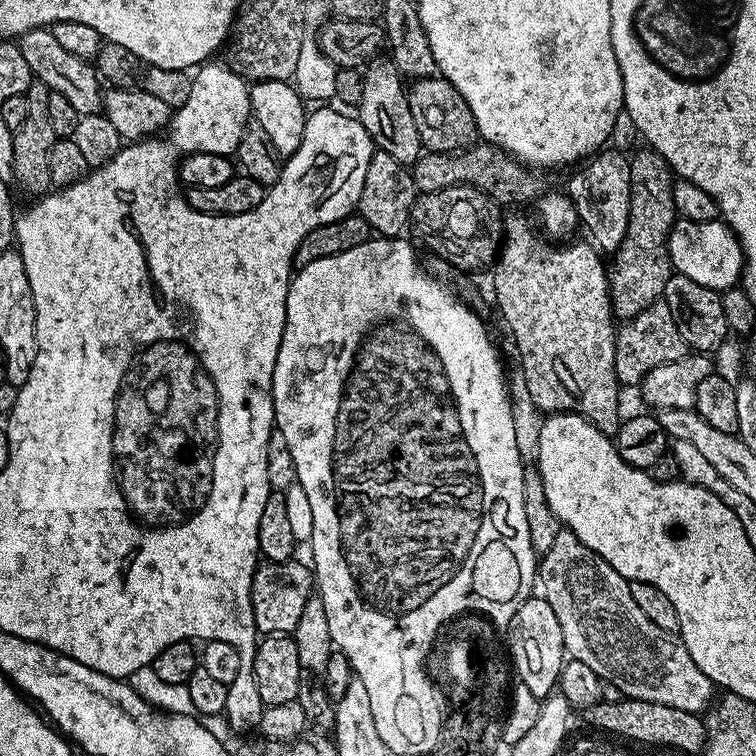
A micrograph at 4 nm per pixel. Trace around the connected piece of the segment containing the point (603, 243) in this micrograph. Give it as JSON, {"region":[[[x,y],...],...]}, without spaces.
{"region":[[[601,150],[580,167],[569,178],[566,194],[576,207],[577,221],[592,235],[591,243],[601,253],[614,254],[622,246],[630,222],[630,159],[620,150]]]}

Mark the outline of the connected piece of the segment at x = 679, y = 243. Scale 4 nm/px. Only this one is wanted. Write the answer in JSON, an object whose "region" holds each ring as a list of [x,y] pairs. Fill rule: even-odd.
{"region":[[[720,218],[710,222],[677,219],[668,233],[668,257],[679,275],[694,278],[694,282],[713,288],[718,293],[737,287],[744,274],[744,251],[740,239]]]}

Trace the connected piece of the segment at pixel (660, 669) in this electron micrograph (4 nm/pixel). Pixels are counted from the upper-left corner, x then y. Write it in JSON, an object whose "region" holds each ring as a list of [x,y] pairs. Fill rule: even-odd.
{"region":[[[561,530],[550,550],[542,553],[538,560],[538,596],[550,602],[550,610],[558,617],[558,626],[562,626],[564,651],[571,659],[583,662],[598,674],[603,682],[618,686],[623,697],[641,699],[650,703],[661,703],[677,710],[703,713],[713,703],[714,685],[702,670],[698,670],[698,662],[690,658],[690,650],[675,632],[662,630],[662,626],[654,626],[638,602],[634,602],[632,584],[618,574],[600,556],[595,556],[578,537],[567,530]]]}

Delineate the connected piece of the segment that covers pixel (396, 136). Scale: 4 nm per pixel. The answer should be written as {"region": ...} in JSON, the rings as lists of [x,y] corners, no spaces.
{"region":[[[388,58],[373,60],[362,73],[364,81],[358,105],[361,126],[368,131],[373,145],[379,151],[398,158],[398,162],[403,164],[409,166],[415,164],[416,159],[422,154],[422,145],[418,138],[418,126],[414,126],[414,114],[410,114],[405,77],[401,76],[400,71]]]}

